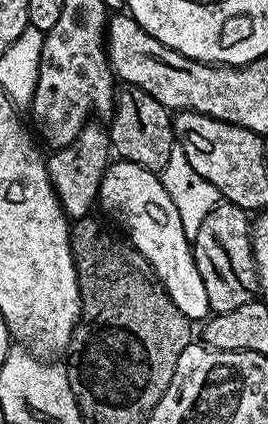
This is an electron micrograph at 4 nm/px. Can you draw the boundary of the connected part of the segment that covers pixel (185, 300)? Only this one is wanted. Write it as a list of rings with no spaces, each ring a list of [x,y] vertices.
[[[116,159],[108,163],[105,174],[101,178],[97,204],[124,228],[122,231],[126,239],[130,240],[133,247],[147,259],[156,280],[162,284],[169,298],[173,298],[173,306],[177,306],[177,310],[181,310],[181,314],[185,314],[185,318],[189,321],[206,321],[212,315],[209,293],[205,291],[205,282],[201,282],[201,274],[197,274],[193,244],[181,226],[181,214],[177,214],[177,206],[173,206],[173,198],[169,198],[162,179],[156,173],[143,169],[141,165],[134,164],[132,161]]]

